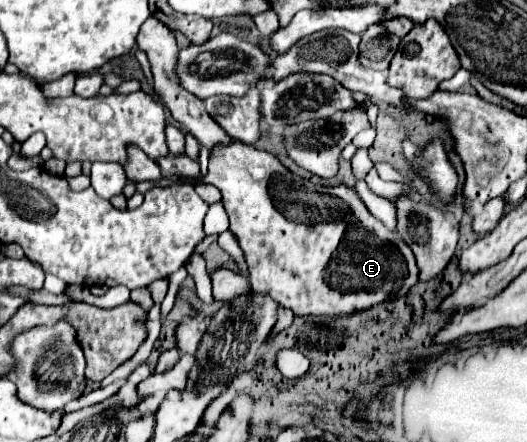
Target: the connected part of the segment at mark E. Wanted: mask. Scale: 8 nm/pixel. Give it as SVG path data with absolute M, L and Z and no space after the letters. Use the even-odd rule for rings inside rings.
M243 141L215 145L209 155L207 175L197 177L194 182L213 185L221 191L221 203L229 215L229 229L235 233L247 261L251 287L269 293L297 315L349 315L387 299L397 299L417 283L419 269L411 249L407 245L403 249L403 239L395 237L393 231L375 219L357 193L345 185L313 185L285 169L275 155L259 151Z

